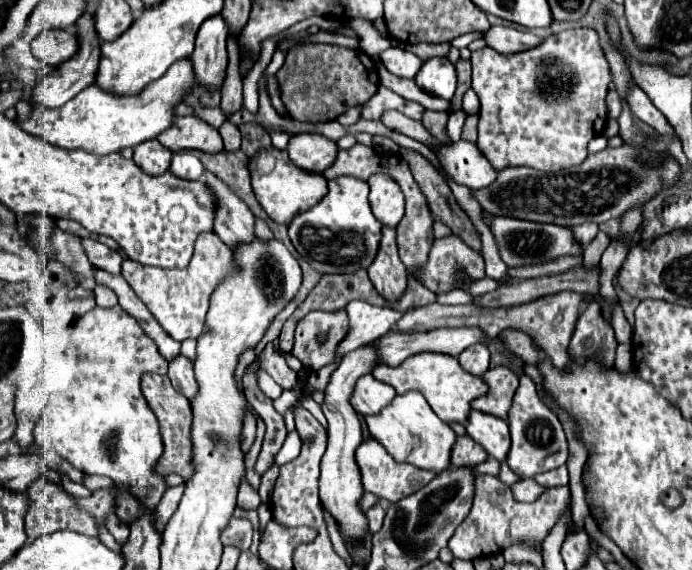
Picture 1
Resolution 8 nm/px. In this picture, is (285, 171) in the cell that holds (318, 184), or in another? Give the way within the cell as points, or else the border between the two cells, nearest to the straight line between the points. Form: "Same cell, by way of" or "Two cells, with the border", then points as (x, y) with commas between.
Same cell, by way of (305, 193)

